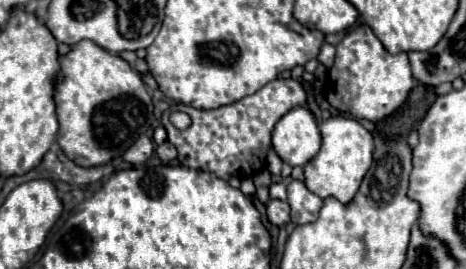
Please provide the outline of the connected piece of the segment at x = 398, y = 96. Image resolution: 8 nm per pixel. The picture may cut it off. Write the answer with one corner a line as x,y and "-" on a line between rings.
358,25
336,45
336,61
328,71
326,99
328,103
354,117
380,121
404,105
414,87
406,53
390,55
368,25

